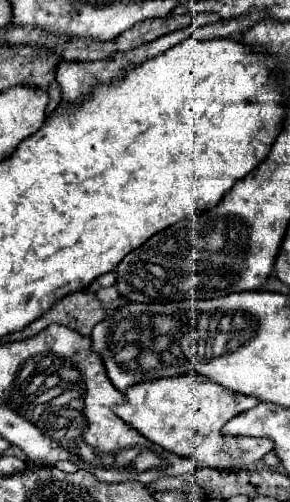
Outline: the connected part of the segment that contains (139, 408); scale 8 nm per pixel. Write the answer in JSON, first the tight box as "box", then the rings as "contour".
{"box":[112,372,274,468],"contour":[[[198,372],[134,384],[134,388],[128,388],[124,394],[126,402],[114,404],[112,412],[116,412],[126,424],[136,428],[150,442],[174,454],[194,456],[202,466],[250,468],[274,448],[274,444],[270,444],[266,438],[226,438],[222,434],[222,426],[240,412],[250,410],[250,406],[256,406],[258,398],[230,392],[212,380],[198,376]]]}

